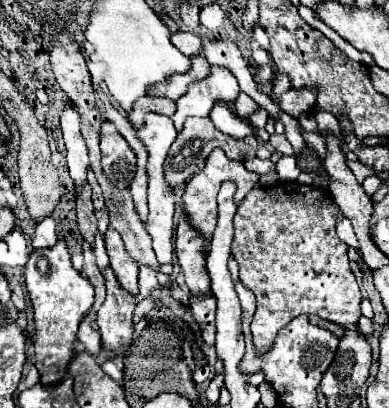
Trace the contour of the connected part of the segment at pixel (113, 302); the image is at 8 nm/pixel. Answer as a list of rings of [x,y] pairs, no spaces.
[[[107,266],[103,270],[107,298],[103,306],[97,310],[97,326],[101,332],[103,346],[115,352],[115,360],[119,360],[125,352],[125,348],[133,340],[133,322],[131,314],[135,308],[135,296],[123,290],[113,274],[113,270]]]

